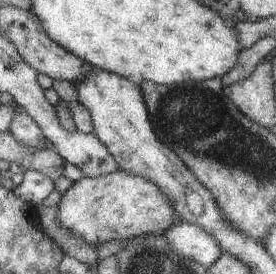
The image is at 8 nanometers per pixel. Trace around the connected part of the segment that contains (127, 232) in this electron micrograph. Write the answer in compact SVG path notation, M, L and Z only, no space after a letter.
M122 169L110 174L97 177L82 177L72 183L72 186L64 191L56 204L56 218L62 228L82 238L86 244L102 244L106 241L118 239L130 239L148 234L161 234L172 226L172 219L176 218L176 210L172 210L172 202L154 186L154 182L148 182L144 178L128 174Z

